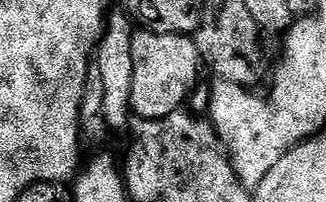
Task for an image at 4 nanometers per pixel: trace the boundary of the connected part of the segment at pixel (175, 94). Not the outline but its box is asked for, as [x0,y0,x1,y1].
[131,30,203,119]

